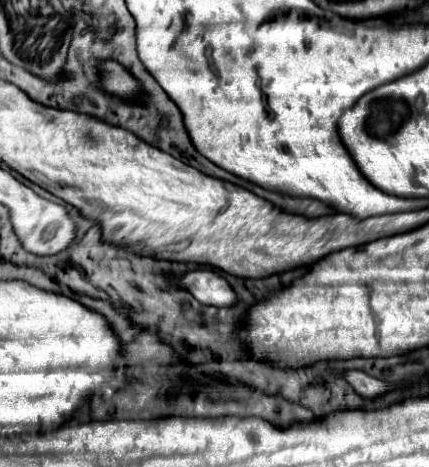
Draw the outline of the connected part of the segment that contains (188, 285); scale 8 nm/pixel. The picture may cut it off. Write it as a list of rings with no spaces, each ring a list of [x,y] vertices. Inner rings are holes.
[[[190,271],[182,277],[182,287],[206,305],[232,307],[238,303],[236,291],[216,271]]]

